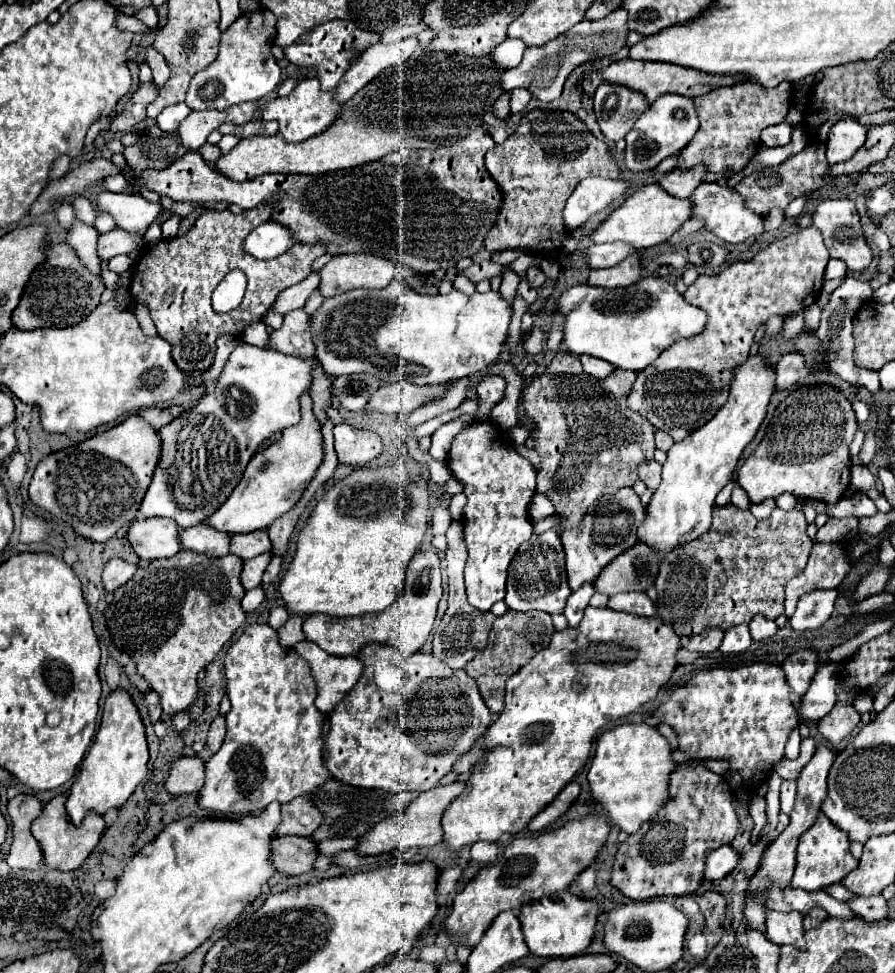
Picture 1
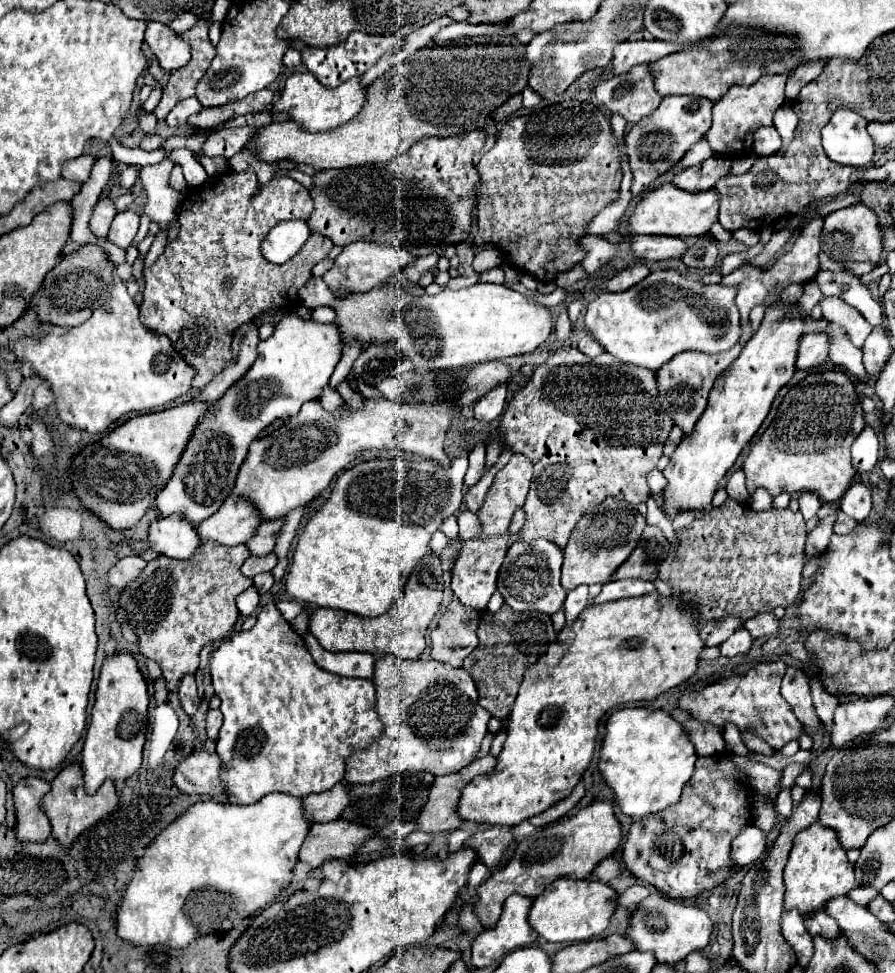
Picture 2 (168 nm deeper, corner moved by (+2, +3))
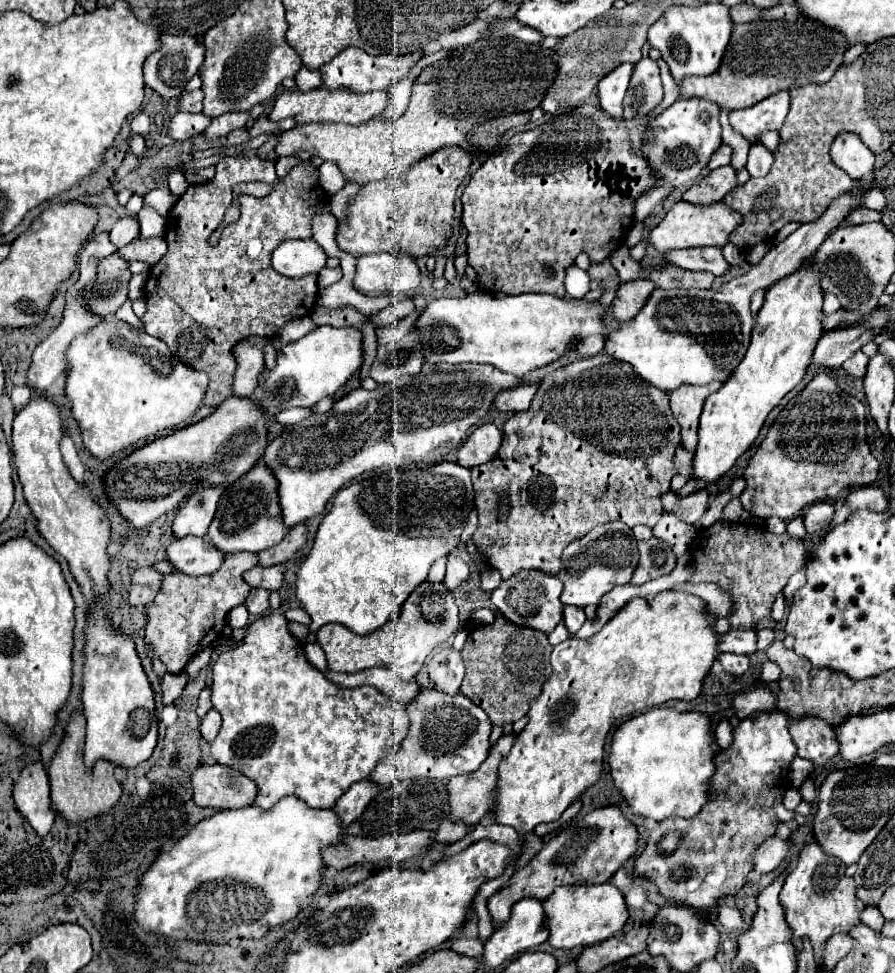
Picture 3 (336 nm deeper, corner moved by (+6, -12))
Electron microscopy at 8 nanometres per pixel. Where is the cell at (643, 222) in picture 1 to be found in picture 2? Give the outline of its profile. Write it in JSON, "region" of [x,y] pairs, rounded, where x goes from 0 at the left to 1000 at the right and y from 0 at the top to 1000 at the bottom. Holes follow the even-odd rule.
{"region":[[[741,190],[721,200],[718,207],[712,209],[705,225],[703,235],[709,242],[754,242],[754,244],[783,244],[792,239],[794,231],[801,227],[803,221],[803,198],[799,194],[770,198],[754,190]]]}

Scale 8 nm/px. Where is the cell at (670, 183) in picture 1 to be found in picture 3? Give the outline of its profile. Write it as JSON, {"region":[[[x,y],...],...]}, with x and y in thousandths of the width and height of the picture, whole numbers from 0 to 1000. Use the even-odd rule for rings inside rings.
{"region":[[[806,171],[792,177],[781,189],[765,195],[763,206],[772,210],[797,210],[797,208],[803,208],[821,191],[823,191],[821,175],[817,171]]]}

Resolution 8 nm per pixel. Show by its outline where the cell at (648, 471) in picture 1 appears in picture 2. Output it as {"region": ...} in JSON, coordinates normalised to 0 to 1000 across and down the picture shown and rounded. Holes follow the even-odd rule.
{"region":[[[732,482],[730,486],[725,486],[725,501],[727,501],[727,505],[730,505],[730,507],[741,505],[741,503],[743,503],[743,498],[745,498],[743,488],[741,488],[736,482]]]}

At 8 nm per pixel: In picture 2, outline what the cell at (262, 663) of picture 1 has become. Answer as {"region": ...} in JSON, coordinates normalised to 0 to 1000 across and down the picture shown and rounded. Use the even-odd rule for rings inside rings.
{"region":[[[307,620],[292,624],[280,649],[260,651],[236,673],[240,714],[247,718],[249,745],[242,757],[242,776],[249,782],[247,803],[265,825],[285,825],[298,815],[316,813],[332,819],[368,813],[385,797],[385,784],[397,770],[410,770],[428,753],[419,731],[415,698],[390,698],[368,692],[350,679],[339,655],[316,636]]]}

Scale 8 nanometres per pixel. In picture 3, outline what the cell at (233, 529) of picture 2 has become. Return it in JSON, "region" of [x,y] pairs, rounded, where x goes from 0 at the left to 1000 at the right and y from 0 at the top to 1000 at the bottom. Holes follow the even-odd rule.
{"region":[[[285,477],[274,489],[263,497],[256,497],[245,514],[240,534],[234,541],[234,555],[240,563],[247,563],[249,569],[256,567],[292,567],[321,549],[321,541],[314,534],[314,522],[309,516],[309,497],[303,489],[303,483],[294,477]]]}

